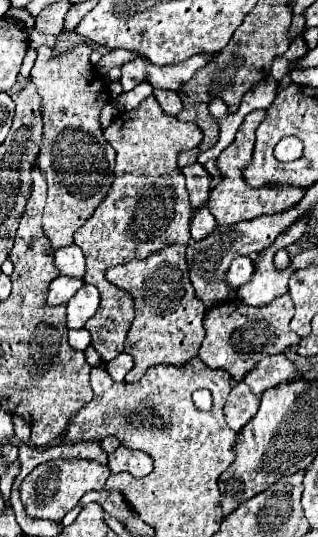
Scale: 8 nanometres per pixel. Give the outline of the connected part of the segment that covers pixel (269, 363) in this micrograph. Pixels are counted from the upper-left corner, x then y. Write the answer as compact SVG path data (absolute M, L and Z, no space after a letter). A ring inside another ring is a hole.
M272 355L264 359L260 365L256 365L252 373L244 377L244 383L248 383L248 387L256 395L262 395L266 389L292 381L296 373L296 365L286 355Z

